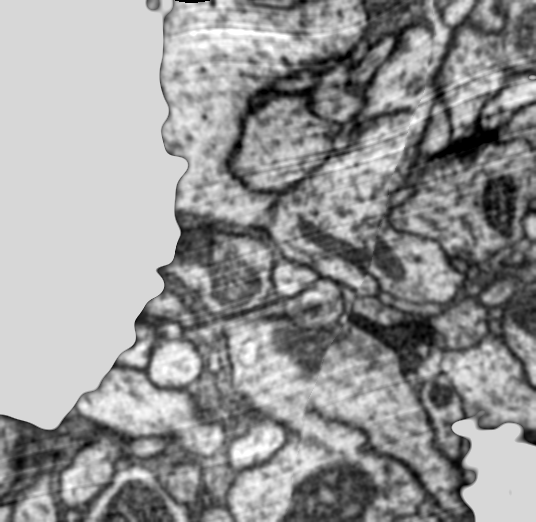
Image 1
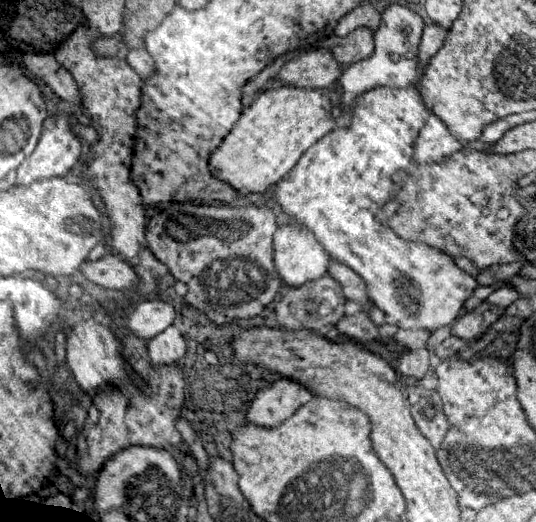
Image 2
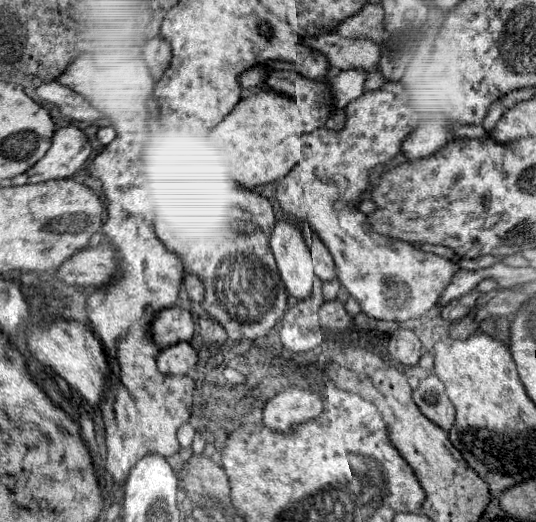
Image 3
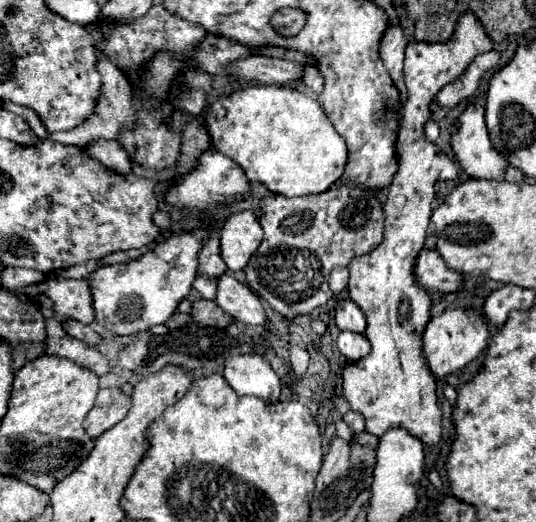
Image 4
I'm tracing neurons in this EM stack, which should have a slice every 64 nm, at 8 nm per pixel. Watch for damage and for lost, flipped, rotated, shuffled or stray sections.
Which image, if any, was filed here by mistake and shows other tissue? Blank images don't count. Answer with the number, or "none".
none

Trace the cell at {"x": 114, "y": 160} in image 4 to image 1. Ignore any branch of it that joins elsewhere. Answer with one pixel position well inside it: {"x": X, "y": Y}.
{"x": 436, "y": 139}

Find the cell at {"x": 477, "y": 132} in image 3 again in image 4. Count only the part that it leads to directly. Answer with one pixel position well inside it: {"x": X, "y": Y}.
{"x": 114, "y": 111}

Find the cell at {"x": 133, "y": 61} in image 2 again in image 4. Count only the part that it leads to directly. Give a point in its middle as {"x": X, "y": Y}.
{"x": 392, "y": 47}

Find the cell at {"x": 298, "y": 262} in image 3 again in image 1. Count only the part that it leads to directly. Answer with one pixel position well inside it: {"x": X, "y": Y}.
{"x": 291, "y": 278}

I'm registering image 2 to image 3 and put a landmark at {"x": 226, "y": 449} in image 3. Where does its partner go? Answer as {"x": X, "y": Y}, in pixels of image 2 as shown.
{"x": 225, "y": 437}

